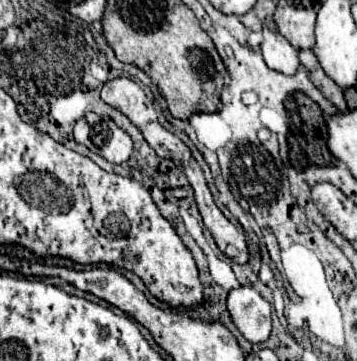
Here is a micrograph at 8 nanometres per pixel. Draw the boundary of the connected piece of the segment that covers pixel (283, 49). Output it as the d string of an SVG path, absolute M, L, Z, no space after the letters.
M263 27L263 43L261 43L261 51L263 51L263 59L265 63L285 75L293 75L299 67L299 57L297 57L297 49L277 31L271 31L269 27Z

